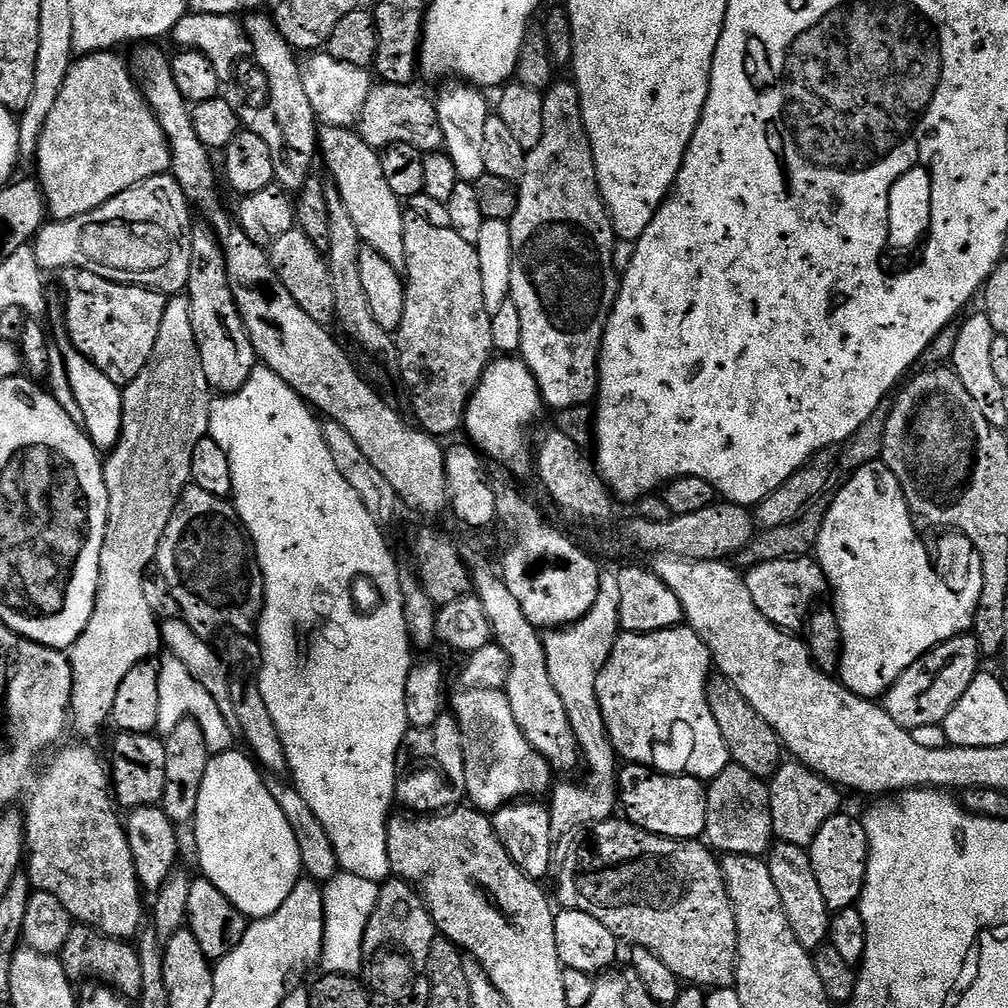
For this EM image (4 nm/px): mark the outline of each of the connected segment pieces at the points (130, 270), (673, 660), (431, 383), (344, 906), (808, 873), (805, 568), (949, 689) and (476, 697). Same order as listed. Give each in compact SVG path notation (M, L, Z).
M172 175L155 176L78 218L45 223L34 237L38 266L48 274L66 268L81 268L119 284L139 284L142 288L154 288L165 294L183 293L188 286L192 261L194 223L191 211L188 195Z
M687 626L667 628L661 632L624 632L616 637L616 645L606 662L606 666L600 671L598 678L598 702L602 710L602 718L606 722L608 737L612 740L612 747L616 750L617 757L634 764L654 766L657 772L665 772L667 776L692 776L696 780L711 782L730 762L728 747L722 738L722 730L718 730L718 722L714 722L714 714L710 714L708 705L708 681L713 671L712 655L707 646L698 638L694 629Z
M410 210L404 213L402 242L406 242L406 266L403 270L406 306L402 310L402 322L394 333L400 355L398 369L409 394L413 396L415 423L423 432L445 438L463 429L468 402L494 359L494 338L490 335L492 313L486 310L486 298L482 294L482 265L478 263L478 250L474 244L454 234L452 228L433 226L426 222L426 218Z
M339 871L323 885L323 947L319 958L326 974L359 975L363 971L364 936L370 915L377 905L379 884L349 872Z
M776 842L767 853L766 863L770 878L774 878L778 898L782 898L790 930L794 930L794 938L798 938L806 949L821 947L828 939L830 909L826 906L826 898L822 898L822 890L818 890L818 878L814 878L814 866L808 857L808 849Z
M811 555L791 556L788 560L756 564L747 569L744 581L750 590L750 598L754 598L754 606L758 606L758 610L762 610L762 614L770 622L785 630L803 629L808 617L817 607L816 599L826 592L826 581L820 562Z
M975 635L955 636L942 642L937 648L931 648L922 658L914 662L893 682L892 687L884 693L882 703L884 709L898 722L898 726L906 729L925 728L935 724L943 725L944 720L958 706L962 694L970 690L970 682L982 670L982 653L980 643Z
M498 688L460 690L453 700L451 697L450 708L464 740L466 796L471 807L494 814L507 804L543 797L540 795L553 787L554 770L522 734L514 710L510 708L507 691Z

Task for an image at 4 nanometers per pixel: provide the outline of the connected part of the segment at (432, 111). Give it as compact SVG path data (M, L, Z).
M377 83L360 115L358 131L371 148L383 150L395 144L414 146L425 154L444 147L442 122L438 122L436 100L412 84Z

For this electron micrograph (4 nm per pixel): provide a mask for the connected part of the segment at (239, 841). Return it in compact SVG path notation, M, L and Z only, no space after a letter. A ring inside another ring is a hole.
M229 750L209 759L206 778L202 778L202 794L198 794L198 810L194 821L196 828L196 856L200 859L203 879L214 882L245 918L266 919L289 897L302 878L302 858L298 841L286 816L271 797L265 777L256 760L247 751Z

